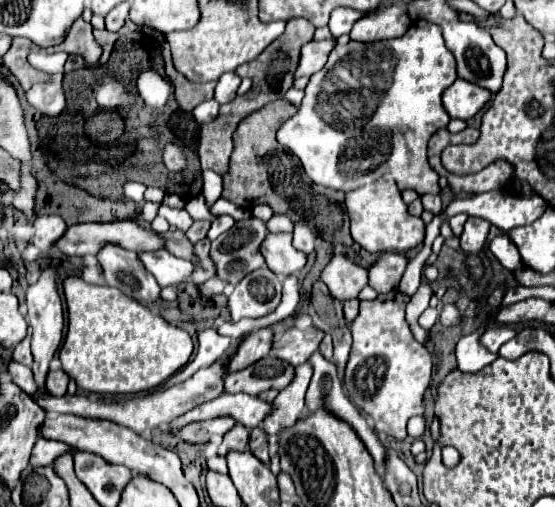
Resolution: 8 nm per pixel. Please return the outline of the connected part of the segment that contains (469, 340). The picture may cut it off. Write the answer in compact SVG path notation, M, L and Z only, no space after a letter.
M486 318L486 320L484 320L484 324L482 324L476 332L472 332L472 334L464 336L464 338L456 344L458 370L474 374L474 372L482 370L484 366L492 364L492 362L498 358L498 354L488 352L488 350L480 344L480 336L486 332L486 328L488 328L488 326L492 326L492 324L494 324L492 320L494 320L494 318Z

